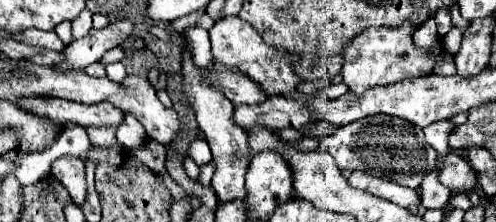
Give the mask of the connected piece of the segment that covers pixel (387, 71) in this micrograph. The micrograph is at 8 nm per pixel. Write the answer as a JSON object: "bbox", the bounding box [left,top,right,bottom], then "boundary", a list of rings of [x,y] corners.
{"bbox":[341,24,439,94],"boundary":[[[403,24],[401,28],[367,28],[363,30],[363,34],[355,36],[345,48],[345,62],[341,70],[343,82],[349,86],[349,92],[363,94],[369,88],[387,86],[399,82],[401,78],[431,74],[439,54],[429,54],[427,50],[413,46],[413,32],[415,30],[409,24]]]}

